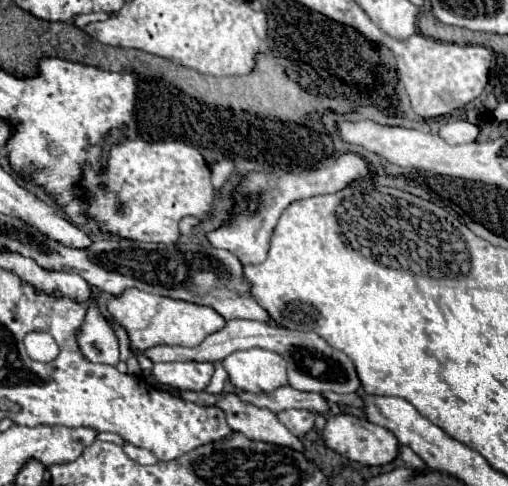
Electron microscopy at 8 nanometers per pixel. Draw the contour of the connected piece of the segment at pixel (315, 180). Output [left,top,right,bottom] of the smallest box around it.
[207,152,369,266]

